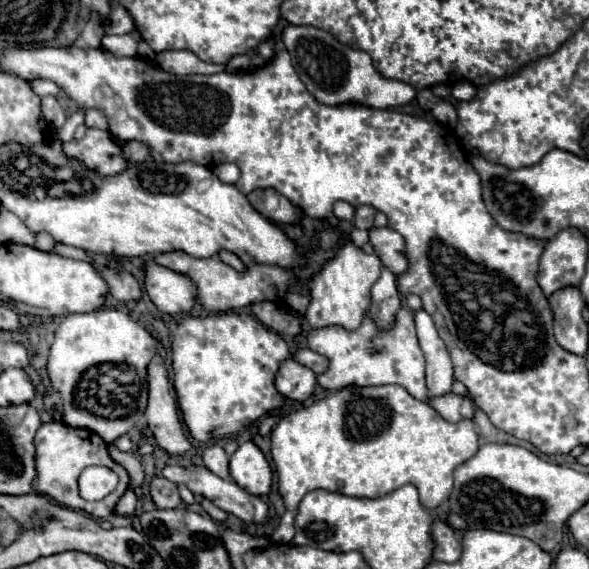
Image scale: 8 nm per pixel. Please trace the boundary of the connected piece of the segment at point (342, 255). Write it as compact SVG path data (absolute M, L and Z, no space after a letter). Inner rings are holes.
M344 240L332 262L328 262L320 274L306 282L306 291L312 298L306 312L308 324L312 328L326 328L330 324L338 324L350 330L358 328L364 310L368 312L370 308L370 288L378 280L380 272L382 262L378 256L364 254L360 248L354 248L350 240Z

